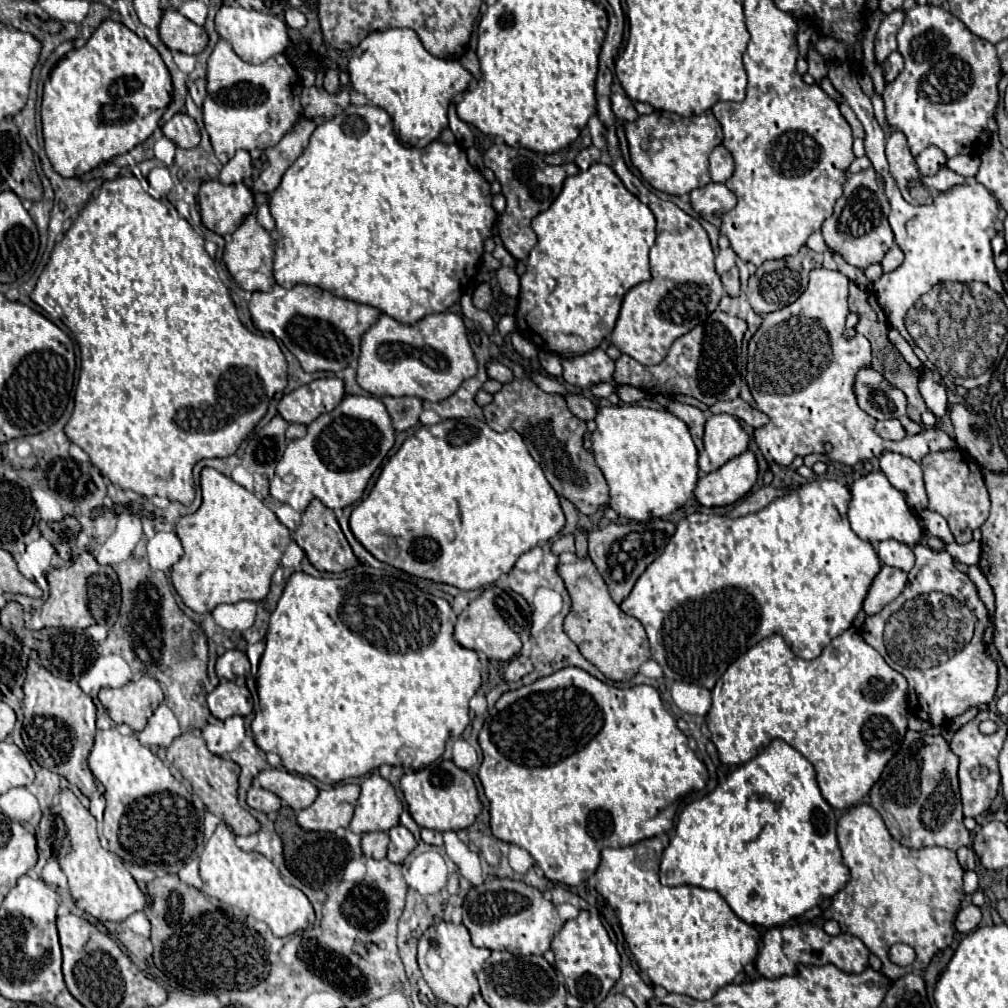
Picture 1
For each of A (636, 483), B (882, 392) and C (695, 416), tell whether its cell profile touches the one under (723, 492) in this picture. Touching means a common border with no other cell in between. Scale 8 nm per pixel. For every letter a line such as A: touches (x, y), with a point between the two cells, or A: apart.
A: touches (695, 487)
B: apart
C: apart

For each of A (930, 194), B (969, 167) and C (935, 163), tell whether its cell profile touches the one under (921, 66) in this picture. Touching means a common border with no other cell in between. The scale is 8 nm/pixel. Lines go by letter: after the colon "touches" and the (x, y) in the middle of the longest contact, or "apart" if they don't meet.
A: touches (907, 141)
B: touches (964, 154)
C: touches (936, 147)

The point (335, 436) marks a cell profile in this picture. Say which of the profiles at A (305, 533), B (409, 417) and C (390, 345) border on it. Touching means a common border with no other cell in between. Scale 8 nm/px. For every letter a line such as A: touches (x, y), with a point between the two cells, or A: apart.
A: touches (322, 503)
B: touches (388, 415)
C: touches (375, 396)

